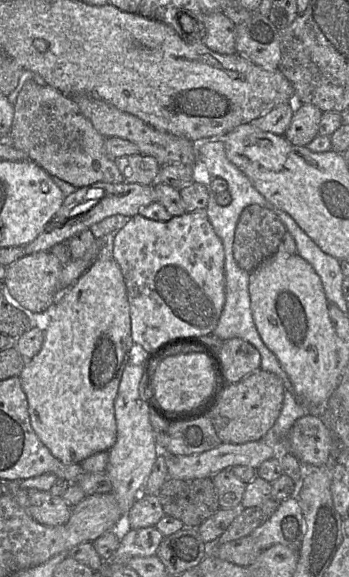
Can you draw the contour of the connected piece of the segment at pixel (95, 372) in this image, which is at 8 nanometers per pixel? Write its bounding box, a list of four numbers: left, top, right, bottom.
[19,257,133,464]

